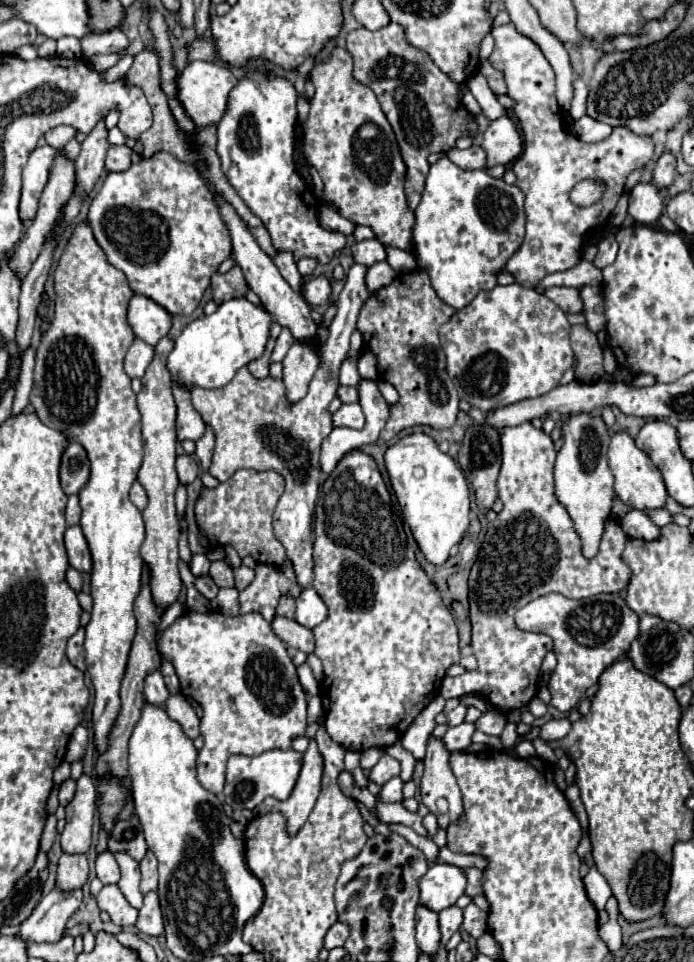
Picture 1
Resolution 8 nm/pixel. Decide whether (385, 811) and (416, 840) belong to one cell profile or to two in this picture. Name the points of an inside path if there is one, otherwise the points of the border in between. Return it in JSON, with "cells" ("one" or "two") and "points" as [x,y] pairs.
{"cells":"two","points":[[387,824],[401,823],[402,825],[411,827],[418,835],[428,838]]}

